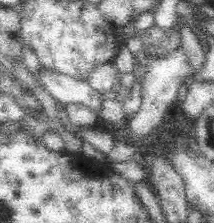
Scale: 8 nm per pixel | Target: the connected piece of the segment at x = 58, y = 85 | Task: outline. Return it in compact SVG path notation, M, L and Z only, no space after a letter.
M40 72L38 82L46 88L57 103L76 103L90 109L96 118L102 114L102 102L105 94L94 90L88 81L76 80L60 73Z

